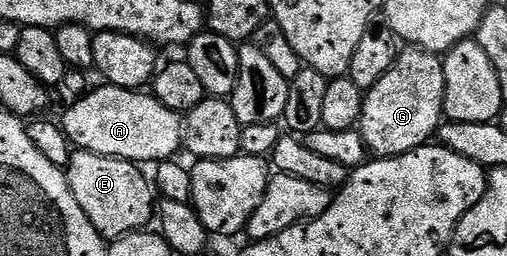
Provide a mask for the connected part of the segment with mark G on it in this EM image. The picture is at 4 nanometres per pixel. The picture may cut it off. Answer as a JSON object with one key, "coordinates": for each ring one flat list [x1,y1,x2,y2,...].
{"coordinates":[[405,47,398,52,397,61,375,83,375,87,367,90,363,111,359,122,359,132,366,150,374,158,398,157,404,153,415,151,421,145,428,145,438,136,445,117,445,63,436,53,428,53,425,49]]}

